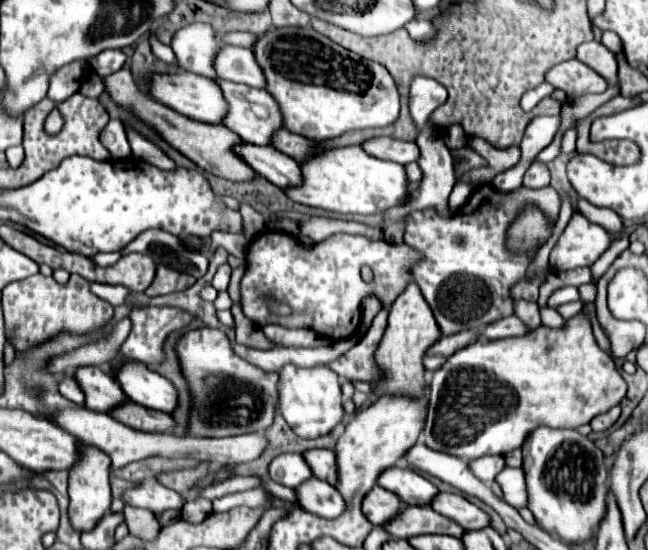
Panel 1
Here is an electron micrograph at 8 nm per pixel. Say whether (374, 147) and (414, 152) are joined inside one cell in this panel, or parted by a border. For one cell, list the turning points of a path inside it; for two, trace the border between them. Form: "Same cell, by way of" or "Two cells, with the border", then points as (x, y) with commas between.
Same cell, by way of (408, 154)

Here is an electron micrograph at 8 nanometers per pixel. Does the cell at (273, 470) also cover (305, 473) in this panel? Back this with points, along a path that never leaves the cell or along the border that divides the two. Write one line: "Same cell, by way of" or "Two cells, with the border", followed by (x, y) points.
Same cell, by way of (276, 466)

